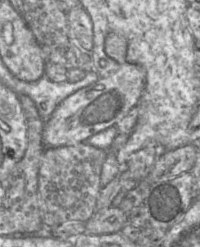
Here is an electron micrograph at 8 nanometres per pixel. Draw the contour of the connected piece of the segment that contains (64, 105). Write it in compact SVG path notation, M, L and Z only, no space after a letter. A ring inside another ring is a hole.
M124 62L114 74L101 77L95 83L65 98L49 119L44 121L42 132L44 149L83 143L94 134L115 126L138 105L145 80L146 71L141 65Z

